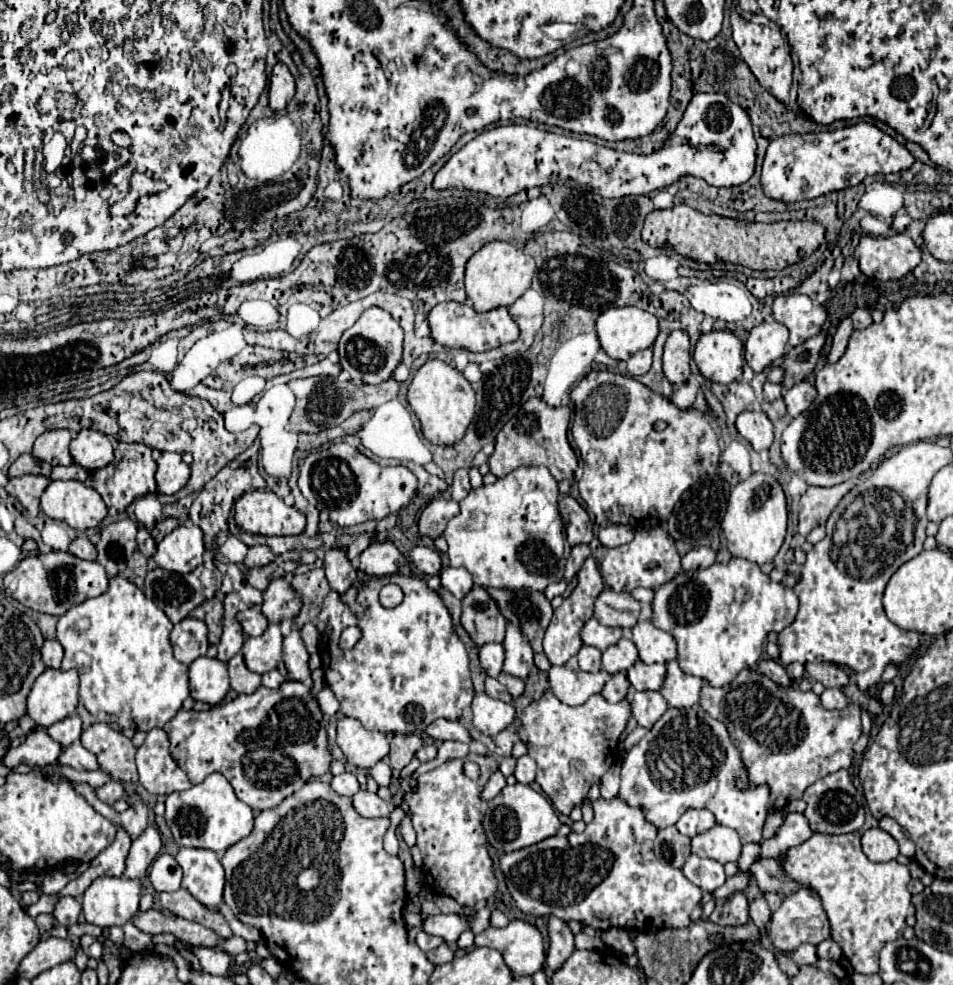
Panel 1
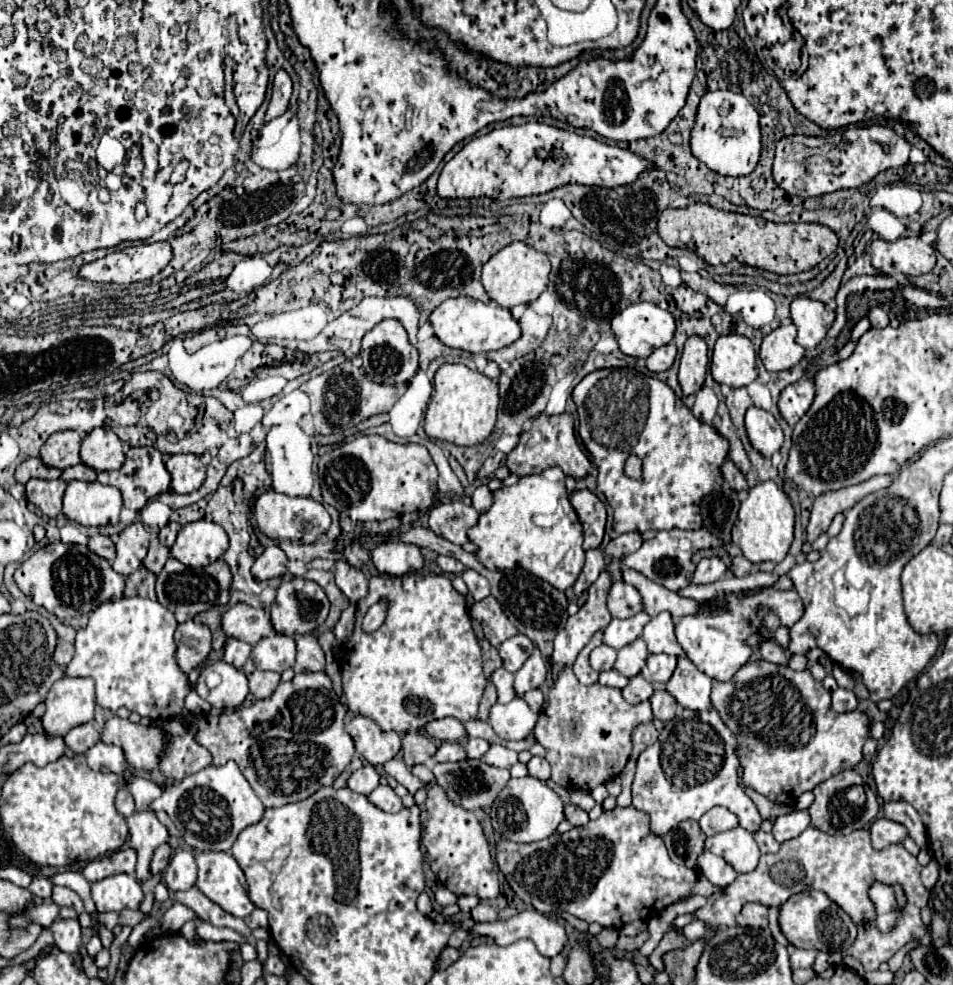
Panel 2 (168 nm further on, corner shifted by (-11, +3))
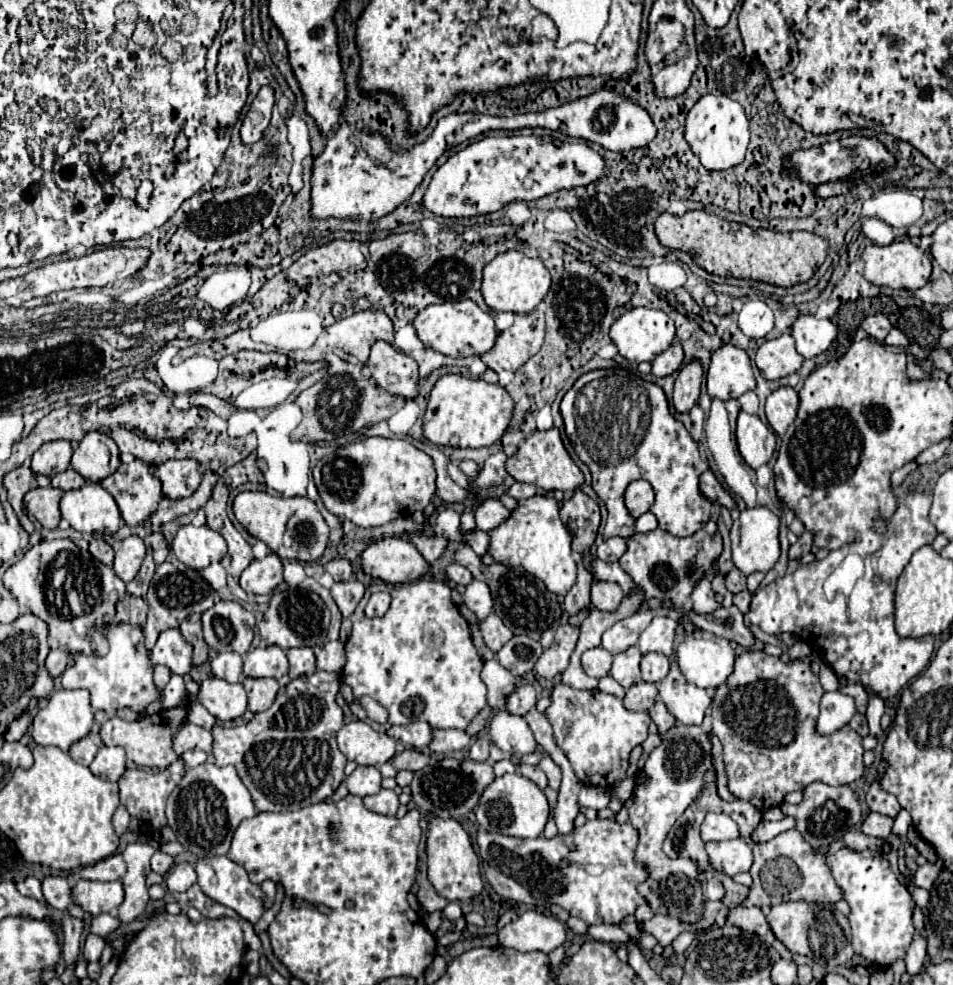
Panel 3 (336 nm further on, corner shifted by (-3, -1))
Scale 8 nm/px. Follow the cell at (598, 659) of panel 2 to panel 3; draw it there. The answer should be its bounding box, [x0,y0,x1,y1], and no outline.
[582,648,612,678]

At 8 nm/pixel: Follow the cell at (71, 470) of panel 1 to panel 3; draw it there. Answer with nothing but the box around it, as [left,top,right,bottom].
[52,468,86,490]

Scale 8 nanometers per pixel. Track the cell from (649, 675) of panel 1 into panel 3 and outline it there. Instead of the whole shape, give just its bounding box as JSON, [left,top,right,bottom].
[642,652,668,682]

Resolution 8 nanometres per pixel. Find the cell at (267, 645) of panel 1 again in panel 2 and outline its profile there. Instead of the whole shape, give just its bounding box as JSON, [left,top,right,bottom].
[252,634,296,672]

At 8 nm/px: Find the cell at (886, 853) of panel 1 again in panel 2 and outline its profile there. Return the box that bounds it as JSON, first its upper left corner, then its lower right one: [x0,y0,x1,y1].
[870,818,908,850]

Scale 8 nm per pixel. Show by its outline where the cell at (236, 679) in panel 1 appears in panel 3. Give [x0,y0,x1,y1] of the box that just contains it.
[242,678,278,712]

